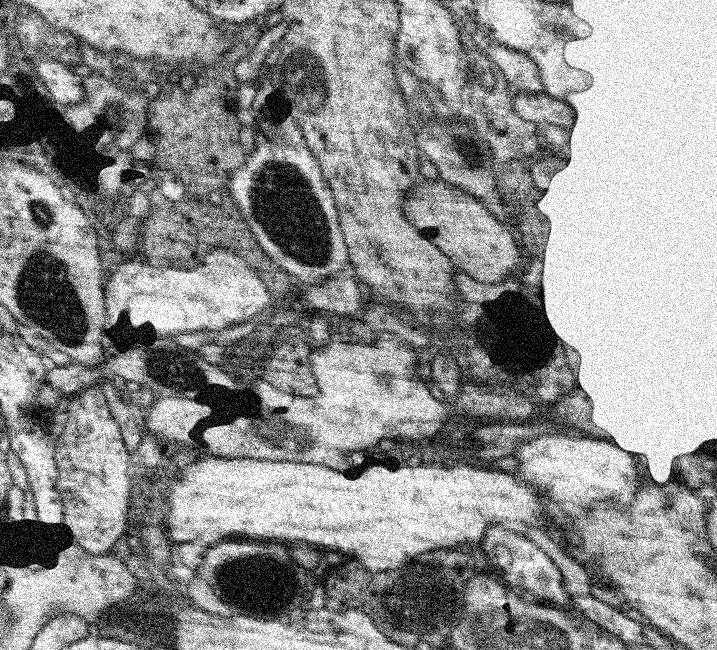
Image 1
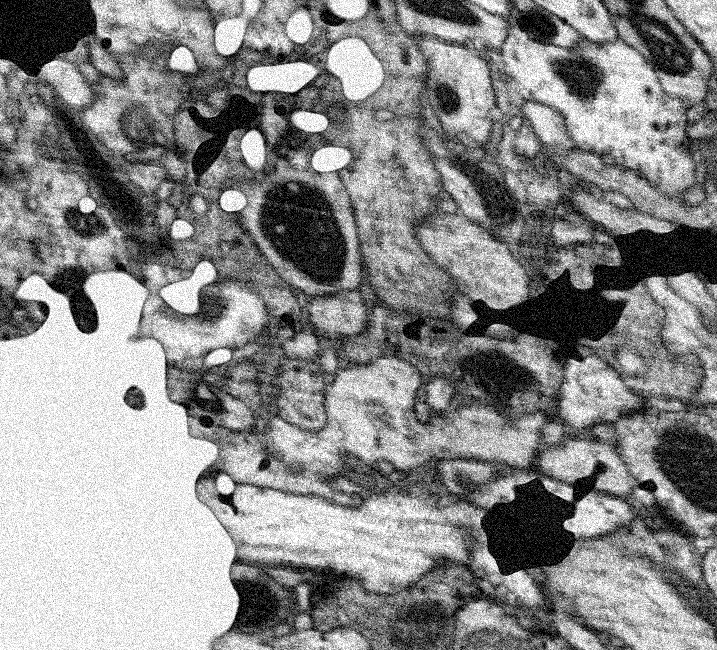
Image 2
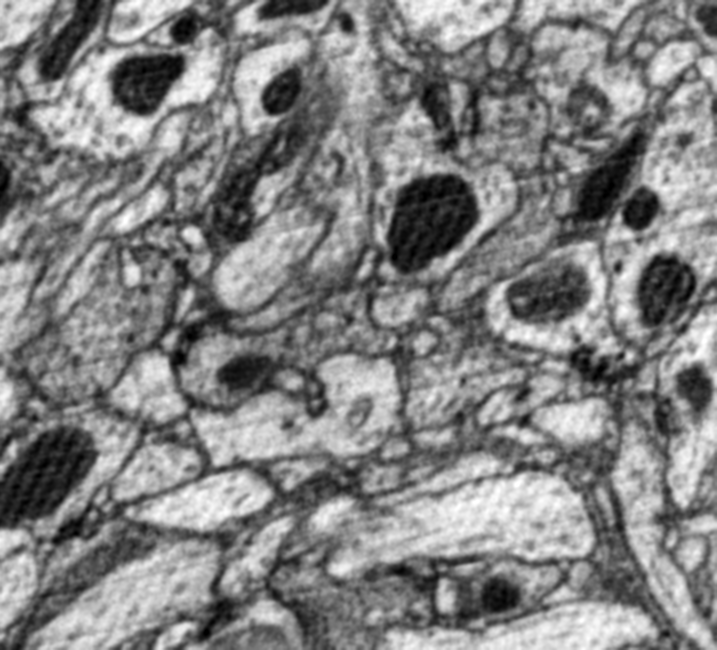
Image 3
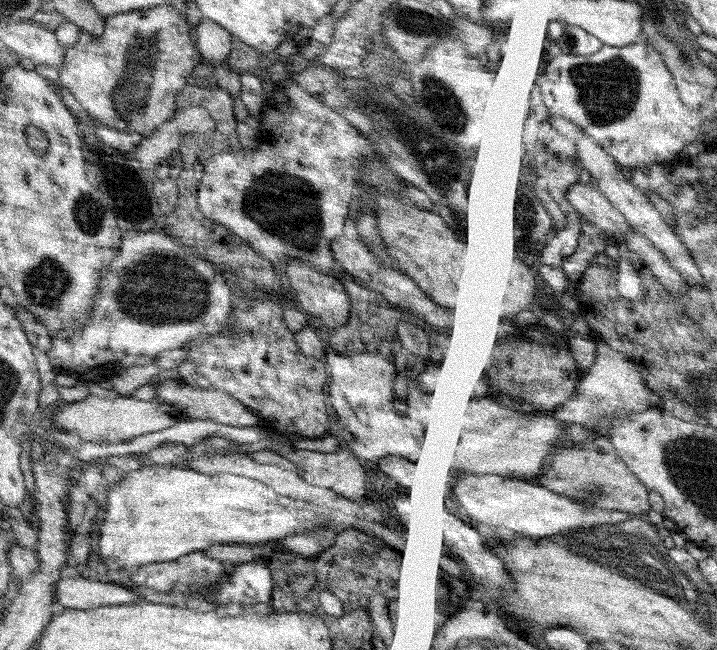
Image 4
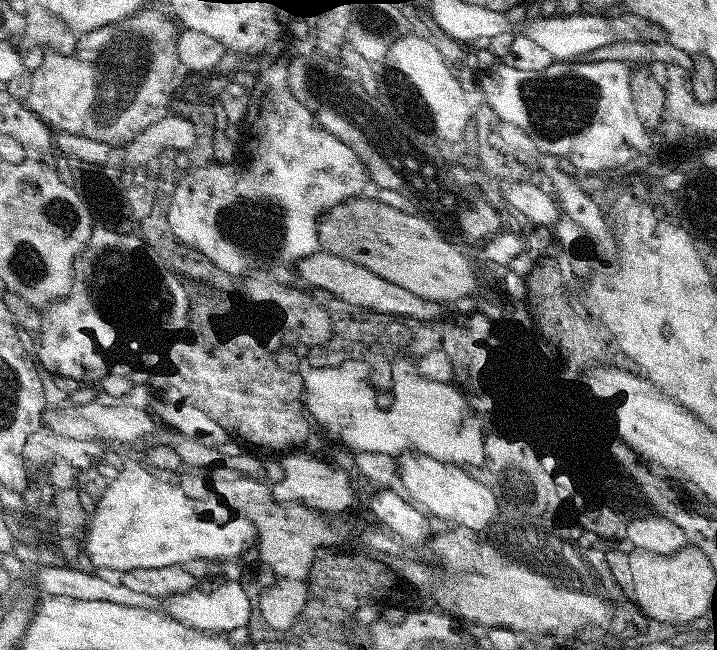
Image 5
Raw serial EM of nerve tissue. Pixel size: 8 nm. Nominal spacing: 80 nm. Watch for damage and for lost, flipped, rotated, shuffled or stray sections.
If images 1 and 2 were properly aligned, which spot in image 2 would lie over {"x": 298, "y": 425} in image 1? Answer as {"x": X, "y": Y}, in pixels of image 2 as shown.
{"x": 303, "y": 456}

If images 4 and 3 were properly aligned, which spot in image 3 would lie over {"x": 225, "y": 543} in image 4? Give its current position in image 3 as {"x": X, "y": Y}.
{"x": 483, "y": 555}

